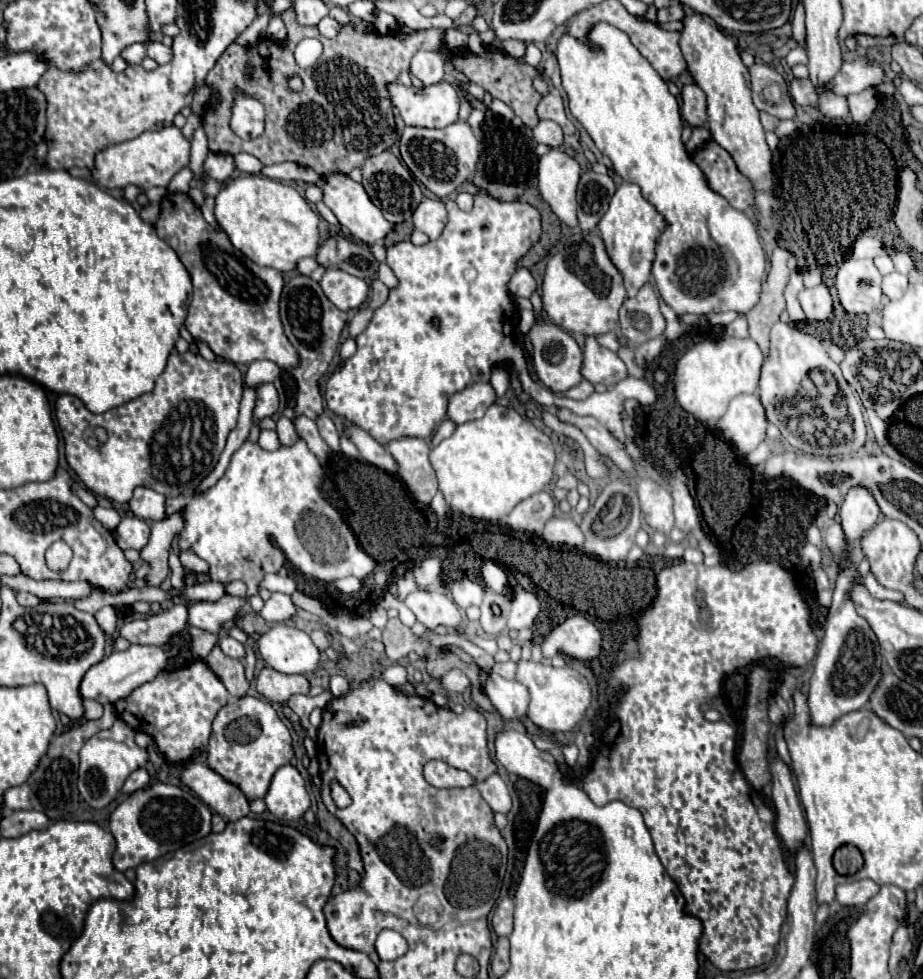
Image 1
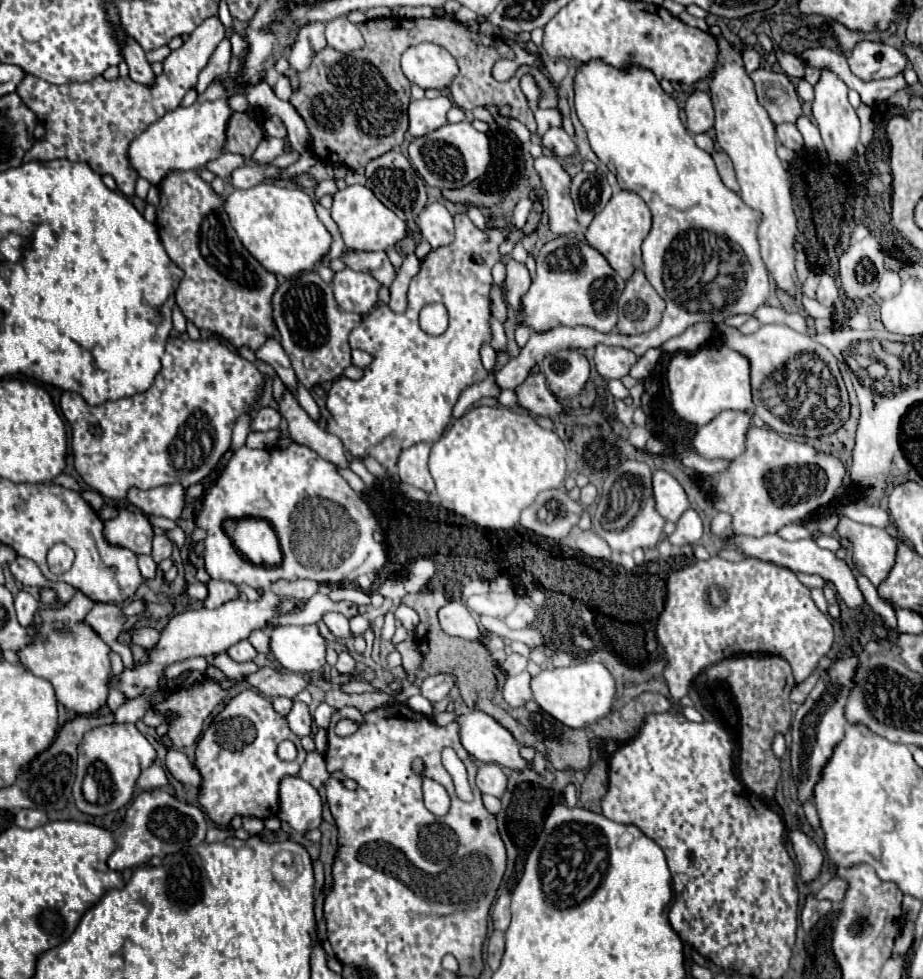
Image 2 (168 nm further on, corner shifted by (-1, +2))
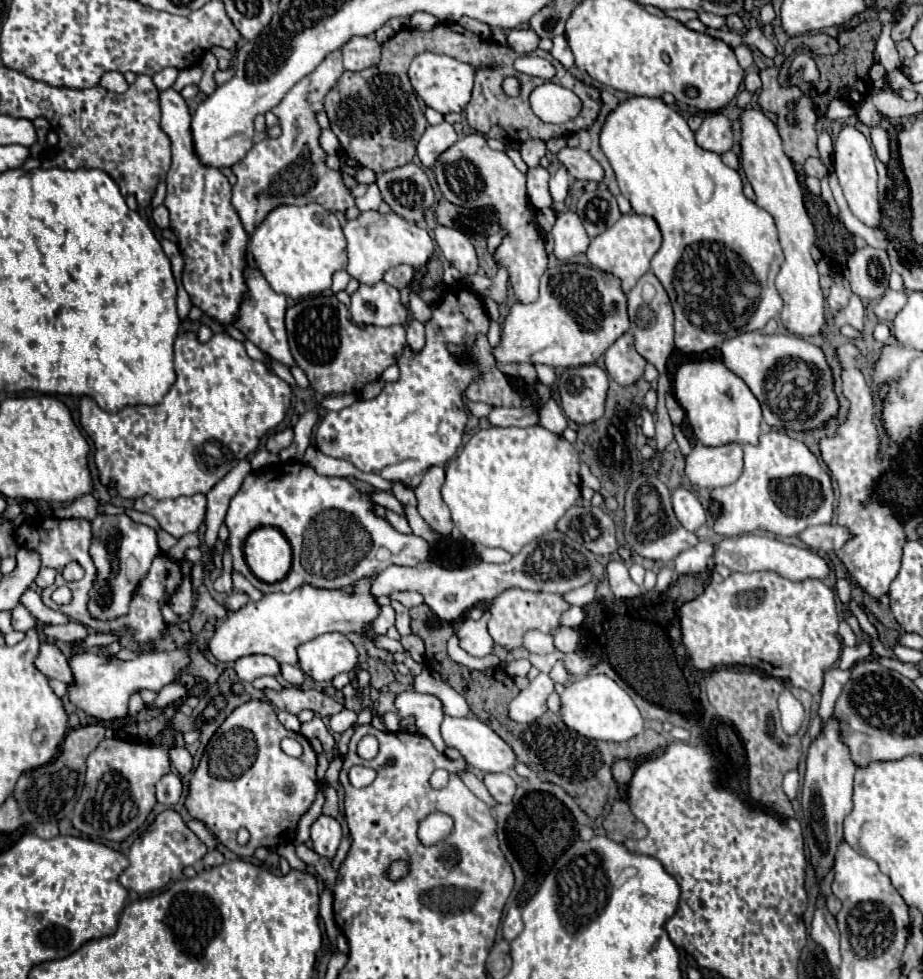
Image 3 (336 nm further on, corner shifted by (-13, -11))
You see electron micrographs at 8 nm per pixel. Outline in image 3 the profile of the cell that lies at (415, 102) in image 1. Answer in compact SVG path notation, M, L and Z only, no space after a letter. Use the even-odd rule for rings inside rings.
M441 122L437 126L429 126L417 144L417 156L423 166L433 168L437 156L455 142L457 142L457 132L453 130L453 124Z

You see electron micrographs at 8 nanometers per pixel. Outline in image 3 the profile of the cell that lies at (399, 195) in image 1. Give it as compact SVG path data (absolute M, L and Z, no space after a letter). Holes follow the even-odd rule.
M413 162L379 174L375 184L391 210L407 222L421 222L425 212L435 204L435 194L427 174Z

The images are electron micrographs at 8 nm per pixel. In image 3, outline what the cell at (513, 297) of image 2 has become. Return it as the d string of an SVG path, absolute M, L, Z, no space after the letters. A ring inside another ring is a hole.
M483 134L461 136L453 146L439 154L435 162L435 178L443 196L463 208L481 208L495 206L499 212L507 212L507 224L501 224L509 230L505 240L495 252L495 260L501 260L509 268L509 282L519 302L529 304L537 300L539 280L547 270L547 254L543 246L543 236L535 226L535 212L527 200L525 176L515 168L511 158L503 152L491 150Z

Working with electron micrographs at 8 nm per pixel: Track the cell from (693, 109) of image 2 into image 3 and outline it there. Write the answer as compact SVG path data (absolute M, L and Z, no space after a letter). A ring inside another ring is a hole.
M707 114L699 130L695 132L695 140L701 148L711 150L715 154L723 154L731 150L735 142L731 120L723 114Z

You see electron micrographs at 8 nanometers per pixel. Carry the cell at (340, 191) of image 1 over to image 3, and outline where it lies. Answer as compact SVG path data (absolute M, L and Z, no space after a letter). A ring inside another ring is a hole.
M377 210L361 212L359 218L349 220L343 226L343 232L347 238L347 254L349 254L347 272L361 284L379 282L389 268L399 264L421 268L427 264L427 260L433 254L433 240L427 234L427 230L419 228L417 224L405 222L395 212L391 214L381 214Z

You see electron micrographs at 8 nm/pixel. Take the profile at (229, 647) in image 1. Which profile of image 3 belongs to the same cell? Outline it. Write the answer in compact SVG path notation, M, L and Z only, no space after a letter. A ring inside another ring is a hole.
M245 656L235 662L235 672L237 672L239 680L251 682L259 676L277 676L279 662L269 656Z

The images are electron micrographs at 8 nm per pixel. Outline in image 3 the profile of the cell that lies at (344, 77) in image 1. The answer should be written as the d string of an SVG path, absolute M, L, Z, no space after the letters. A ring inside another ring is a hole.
M439 24L429 32L405 28L405 30L399 30L395 36L391 36L389 40L385 40L381 48L383 48L383 58L379 64L375 64L363 72L343 72L341 78L337 80L337 86L333 86L333 90L329 90L329 94L325 96L325 106L323 106L323 110L329 116L331 130L341 142L343 158L355 160L361 168L369 168L375 174L383 174L397 166L409 164L415 156L417 142L427 128L427 120L423 116L419 102L415 102L415 94L413 94L411 82L407 78L407 68L409 68L411 60L421 52L449 54L449 56L477 68L475 70L475 88L473 88L469 104L465 106L465 116L467 116L469 126L475 128L479 134L487 134L491 130L491 126L501 126L507 132L509 140L517 142L517 144L525 142L529 138L549 140L549 138L555 138L557 134L567 138L567 136L579 132L581 128L587 128L599 112L599 104L601 104L599 90L585 86L581 80L577 80L573 74L569 74L549 52L539 50L539 48L533 50L529 56L541 56L541 58L549 60L557 68L553 82L563 84L563 88L573 90L583 102L579 116L569 120L567 124L541 122L529 106L529 94L535 86L543 84L543 80L535 78L535 76L521 74L513 68L513 62L519 58L519 54L515 50L499 46L495 42L491 44L473 32L467 32L461 28L457 32L457 30L453 30L451 24ZM507 76L517 76L521 80L521 94L517 98L509 98L501 90L501 82Z

